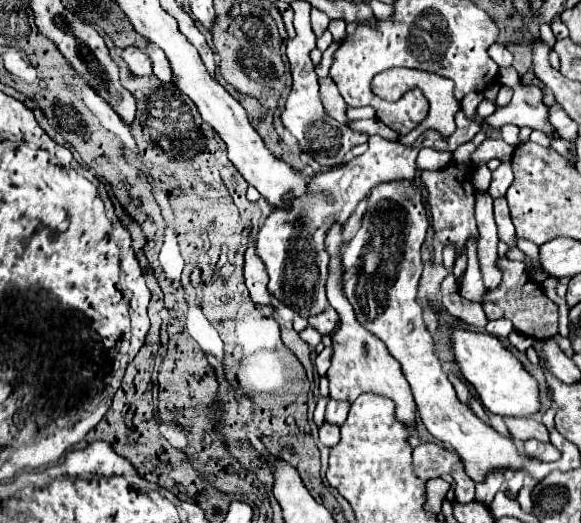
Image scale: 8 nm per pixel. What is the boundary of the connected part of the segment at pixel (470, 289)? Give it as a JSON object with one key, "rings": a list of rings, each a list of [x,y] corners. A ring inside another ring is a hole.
{"rings":[[[472,238],[472,242],[466,244],[466,248],[468,248],[466,250],[468,265],[462,286],[460,286],[460,296],[464,296],[466,300],[478,300],[480,302],[486,288],[484,288],[478,256],[476,256],[476,240]]]}

